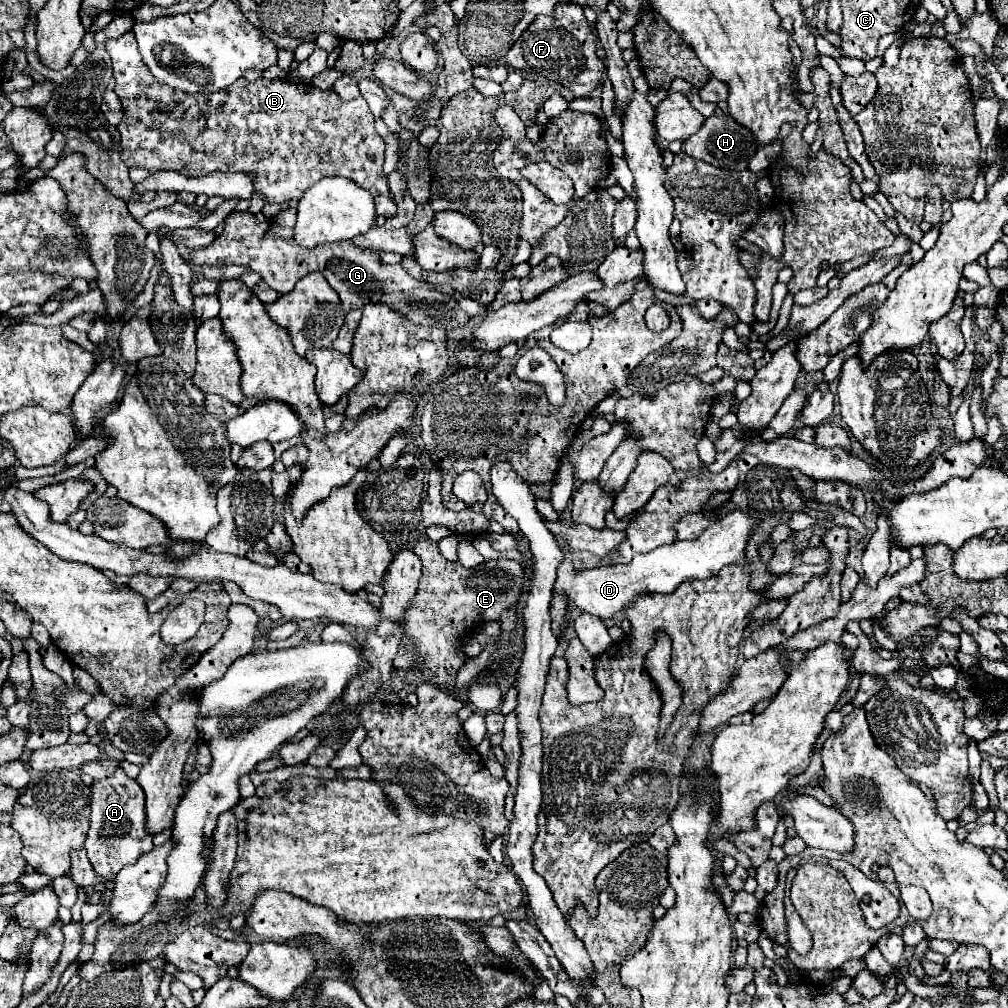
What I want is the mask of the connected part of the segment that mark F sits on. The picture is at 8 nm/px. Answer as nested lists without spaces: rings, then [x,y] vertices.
[[[558,3],[552,15],[538,15],[504,55],[504,63],[524,79],[544,79],[570,89],[574,97],[590,97],[602,83],[606,65],[596,55],[598,37],[576,3]]]

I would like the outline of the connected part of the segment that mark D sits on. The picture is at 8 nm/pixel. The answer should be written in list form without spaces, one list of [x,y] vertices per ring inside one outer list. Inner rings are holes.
[[[734,511],[730,517],[714,523],[694,541],[676,541],[674,545],[656,547],[650,553],[634,557],[628,565],[604,565],[578,571],[566,557],[558,567],[558,583],[554,585],[554,597],[564,597],[568,605],[578,609],[592,609],[592,615],[600,619],[612,619],[618,611],[634,603],[646,593],[670,593],[682,581],[706,579],[718,573],[728,563],[744,561],[744,549],[750,531],[756,527],[756,519],[744,511]]]

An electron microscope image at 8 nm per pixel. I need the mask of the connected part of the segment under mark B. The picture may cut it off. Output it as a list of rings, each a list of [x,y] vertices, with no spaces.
[[[128,31],[118,39],[108,39],[106,51],[114,65],[114,91],[124,107],[118,131],[122,137],[120,157],[128,167],[144,167],[152,173],[166,169],[186,177],[200,177],[214,171],[252,171],[256,173],[256,191],[260,191],[266,201],[274,203],[300,199],[306,187],[322,177],[340,175],[356,181],[374,195],[378,215],[392,217],[396,213],[396,205],[390,199],[388,183],[382,173],[384,139],[376,133],[374,115],[362,97],[344,103],[334,91],[320,91],[308,83],[268,81],[264,77],[254,83],[240,77],[230,89],[222,89],[222,93],[188,95],[178,93],[152,77],[138,53],[134,31]]]

